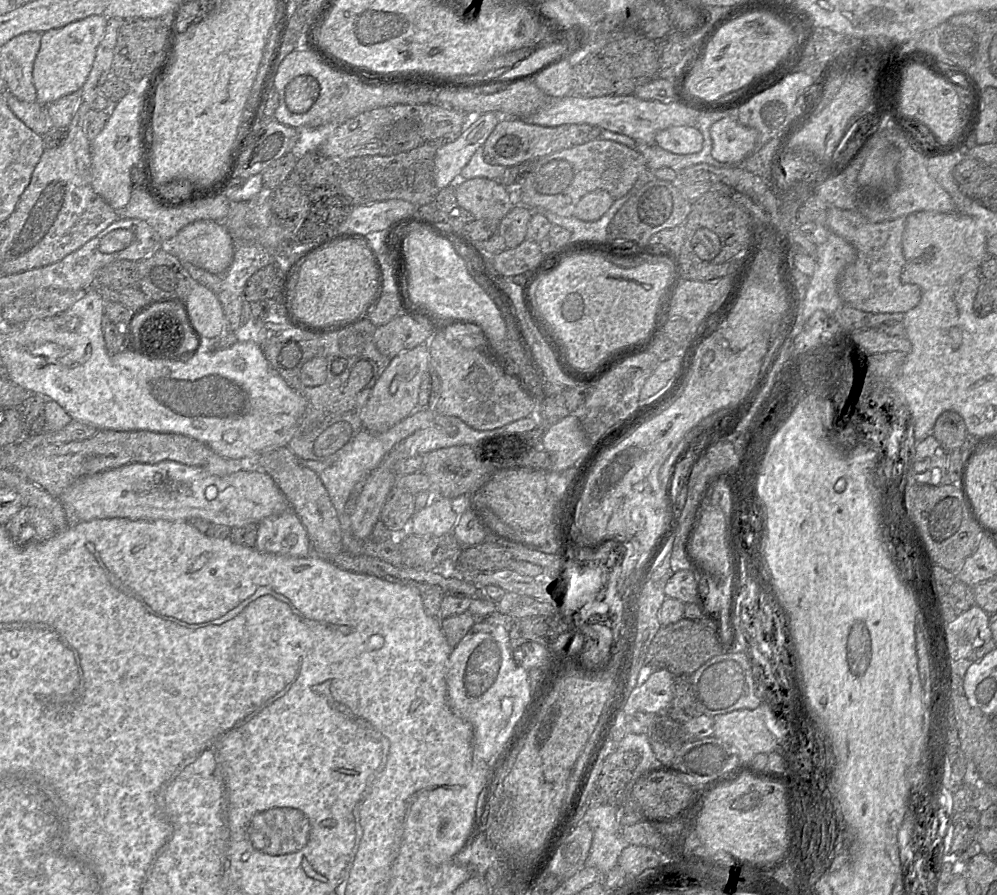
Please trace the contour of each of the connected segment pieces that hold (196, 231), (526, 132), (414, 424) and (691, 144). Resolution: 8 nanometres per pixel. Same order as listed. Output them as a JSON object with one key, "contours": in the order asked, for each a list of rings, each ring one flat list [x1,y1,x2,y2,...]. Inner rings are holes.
{"contours":[[[199,220,182,228,174,237,159,246,181,262,189,262,213,274,224,272,234,256,233,239,222,221]],[[501,116,500,121,482,146,483,157,488,164,512,167,530,159,538,159,598,139,602,130,605,129,590,124,545,126,532,120]],[[417,408,411,415,398,422,386,432,370,432,362,428,354,438,350,448,345,450,344,453,323,471,317,473,339,516,345,514,345,504,356,484,364,482,365,478,398,443,416,431,432,424,434,417,435,411]],[[671,126,656,134,655,143,674,154,693,154,701,151,703,139,696,126]]]}

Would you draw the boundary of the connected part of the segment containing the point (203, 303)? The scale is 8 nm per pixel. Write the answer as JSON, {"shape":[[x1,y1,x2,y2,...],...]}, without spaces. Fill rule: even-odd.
{"shape":[[196,283,184,304,192,328,202,340,216,340,225,332,223,307,213,291]]}

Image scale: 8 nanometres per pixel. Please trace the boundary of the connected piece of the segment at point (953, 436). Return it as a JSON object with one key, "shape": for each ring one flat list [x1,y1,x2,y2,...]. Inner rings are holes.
{"shape":[[944,411,935,422,933,436,949,452,960,449,967,436,964,420,955,411]]}

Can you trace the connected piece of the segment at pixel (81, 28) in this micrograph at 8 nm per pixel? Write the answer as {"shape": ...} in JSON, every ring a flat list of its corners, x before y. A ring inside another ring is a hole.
{"shape":[[91,15,42,33,32,73,38,103,47,106,63,96,81,90,91,71,97,48,104,38,107,20,101,15]]}

